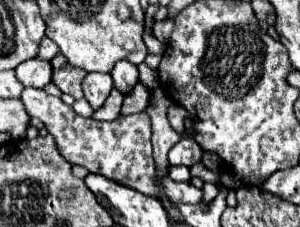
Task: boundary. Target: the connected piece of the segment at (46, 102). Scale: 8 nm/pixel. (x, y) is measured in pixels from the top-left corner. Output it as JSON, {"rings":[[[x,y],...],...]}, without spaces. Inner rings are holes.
{"rings":[[[24,89],[22,103],[26,105],[30,117],[36,117],[46,125],[48,133],[56,139],[62,157],[72,165],[82,165],[90,173],[102,175],[110,181],[116,181],[150,197],[166,195],[174,203],[200,203],[202,189],[196,189],[192,183],[176,183],[170,177],[164,177],[160,183],[156,181],[156,167],[150,143],[152,131],[150,117],[146,117],[146,111],[128,117],[118,117],[112,123],[94,121],[90,117],[76,115],[72,107],[60,101],[60,97],[52,97],[42,89]]]}

